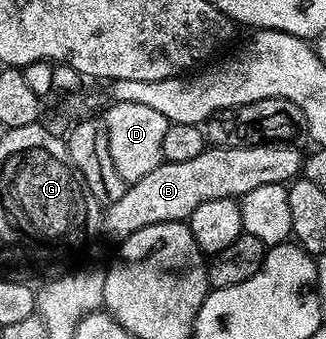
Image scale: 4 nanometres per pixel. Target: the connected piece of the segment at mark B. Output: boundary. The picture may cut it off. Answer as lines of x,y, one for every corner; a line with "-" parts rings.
296,144
252,145
251,147
207,147
195,159
183,163
165,161
151,175
132,182
126,188
123,199
111,203
103,213
103,229
116,239
130,237
143,227
168,221
185,221
195,207
209,199
239,199
255,187
267,187
267,183
285,185
302,172
303,153

